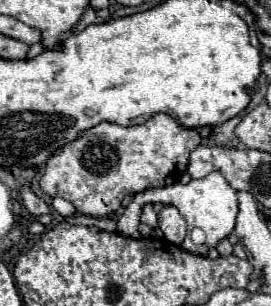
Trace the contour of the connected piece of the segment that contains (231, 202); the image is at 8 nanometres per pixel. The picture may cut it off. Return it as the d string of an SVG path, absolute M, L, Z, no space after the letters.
M211 172L207 174L205 178L199 178L199 180L191 180L189 184L181 184L181 182L175 182L171 186L159 186L159 188L149 188L149 190L143 190L139 194L135 194L131 198L131 204L123 210L119 222L117 222L117 232L121 232L123 236L131 236L131 238L141 238L139 232L141 208L145 204L164 204L175 206L183 218L187 220L187 228L193 230L193 228L201 228L205 234L207 234L207 240L205 240L205 246L211 248L215 246L219 240L227 238L231 234L231 230L235 228L235 216L237 216L237 190L233 190L229 186L229 182L223 178L223 174L219 172Z

